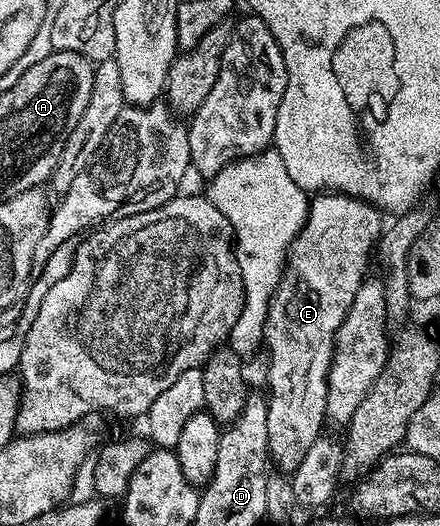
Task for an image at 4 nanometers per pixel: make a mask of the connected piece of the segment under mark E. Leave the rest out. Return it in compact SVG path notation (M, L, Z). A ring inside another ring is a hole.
M318 192L309 199L304 224L290 246L290 257L286 260L286 268L282 271L282 279L278 282L278 289L274 291L274 297L270 300L264 339L264 350L270 353L270 390L268 389L268 401L266 403L268 408L268 458L279 471L293 472L304 459L304 454L308 451L312 442L323 433L322 424L324 425L327 421L326 381L328 380L328 372L330 371L330 364L334 355L336 332L340 328L344 316L348 316L348 308L352 308L352 300L356 296L356 288L360 288L360 284L368 277L369 270L366 269L370 266L370 254L372 258L376 250L376 243L379 241L384 229L384 221L382 222L381 217L383 218L383 215L377 206L372 206L368 202L361 202L359 198L350 198L347 194L337 192Z

